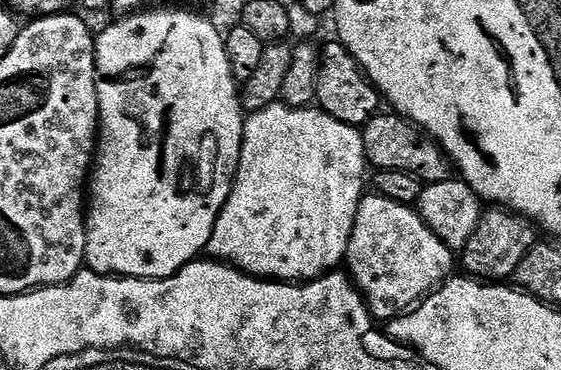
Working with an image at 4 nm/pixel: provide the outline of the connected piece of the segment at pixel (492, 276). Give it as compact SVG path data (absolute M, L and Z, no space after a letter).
M491 206L484 211L479 219L477 230L473 230L473 238L461 249L461 268L466 275L484 282L507 282L514 277L517 266L521 266L521 258L529 254L529 250L537 243L537 225L534 220L529 220L518 212L511 212L508 208Z

